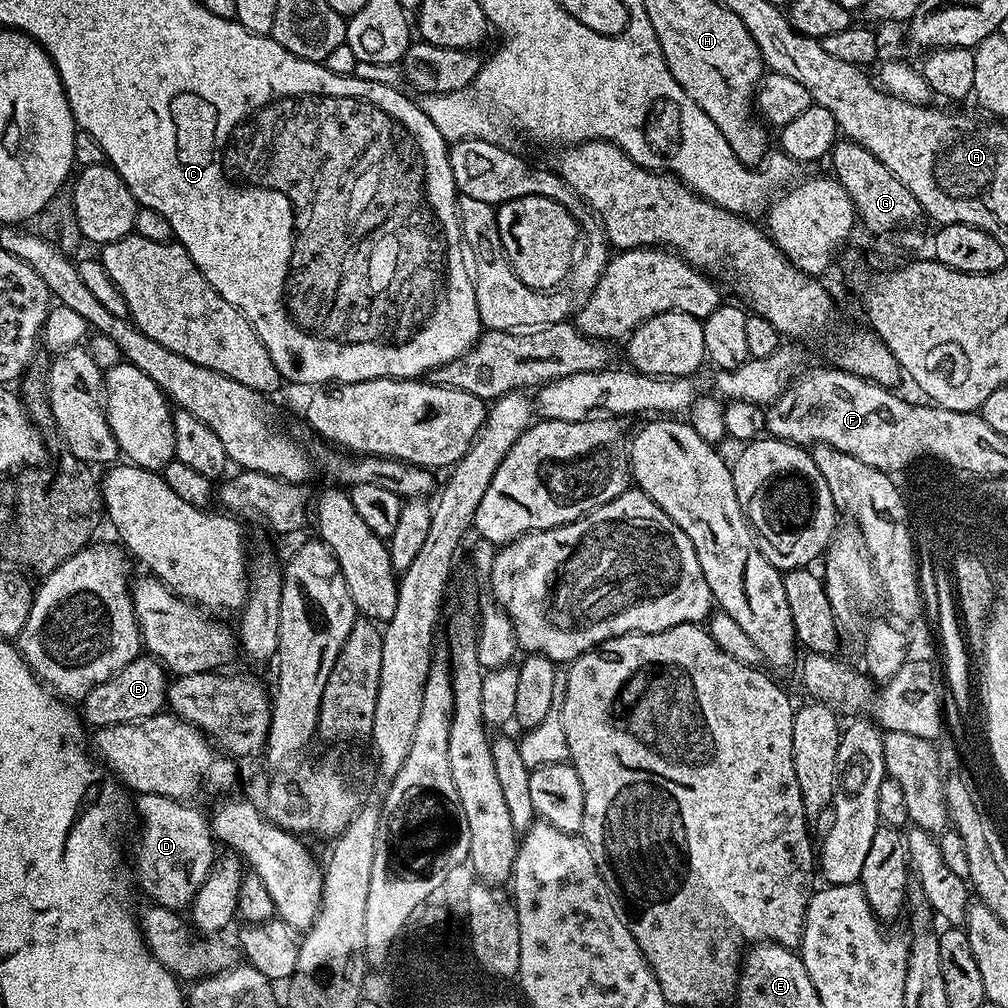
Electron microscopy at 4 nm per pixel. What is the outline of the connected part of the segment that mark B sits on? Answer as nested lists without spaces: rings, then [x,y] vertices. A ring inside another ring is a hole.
[[[142,654],[84,697],[80,708],[82,718],[89,727],[97,728],[128,724],[130,721],[155,716],[165,707],[167,685],[168,678],[164,666],[155,657]]]

